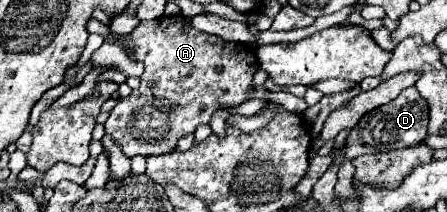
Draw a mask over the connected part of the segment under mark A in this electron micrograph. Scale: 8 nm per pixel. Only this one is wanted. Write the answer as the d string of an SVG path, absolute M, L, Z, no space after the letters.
M161 16L149 22L139 22L133 32L123 36L111 34L105 40L121 46L127 52L133 50L135 60L145 64L141 86L127 98L119 100L105 122L105 132L115 140L125 156L159 156L173 152L183 136L193 134L199 124L209 124L217 110L237 108L239 104L247 102L249 94L253 92L253 74L259 70L255 52L247 44L227 42L219 36L199 32L189 24L189 18L185 16Z

